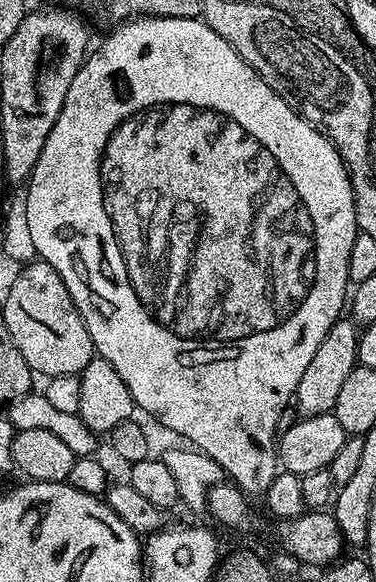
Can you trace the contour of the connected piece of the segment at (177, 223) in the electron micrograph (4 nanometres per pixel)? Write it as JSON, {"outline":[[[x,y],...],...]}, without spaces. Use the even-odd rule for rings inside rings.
{"outline":[[[139,17],[127,20],[115,29],[118,30],[99,47],[98,53],[91,52],[76,71],[76,79],[72,79],[72,87],[68,87],[64,107],[44,143],[44,151],[40,151],[40,159],[30,172],[24,196],[28,203],[28,228],[32,234],[32,247],[35,254],[41,260],[47,261],[58,272],[60,279],[64,279],[64,287],[68,287],[68,295],[72,295],[72,299],[88,327],[88,335],[92,335],[95,354],[108,359],[108,363],[112,363],[112,367],[116,367],[116,372],[120,374],[120,379],[124,379],[135,406],[141,412],[143,409],[144,412],[151,413],[164,428],[179,433],[186,440],[183,442],[189,443],[201,453],[207,453],[221,467],[223,474],[242,490],[243,494],[265,495],[272,479],[280,472],[280,462],[275,449],[276,434],[280,429],[278,420],[281,419],[286,404],[289,406],[293,402],[296,387],[300,387],[300,379],[304,375],[305,369],[308,368],[308,363],[312,363],[312,355],[316,355],[320,343],[324,343],[324,335],[328,335],[330,328],[343,316],[344,306],[348,301],[348,286],[351,284],[348,275],[348,255],[352,255],[352,243],[360,232],[358,216],[354,210],[354,188],[350,182],[350,175],[346,172],[346,164],[343,163],[341,155],[336,151],[336,147],[329,137],[303,119],[291,105],[284,103],[284,99],[280,99],[280,95],[276,91],[272,91],[272,87],[268,87],[268,83],[264,83],[262,76],[223,37],[216,35],[216,31],[212,31],[212,27],[208,27],[205,21],[197,17],[188,19]]]}

